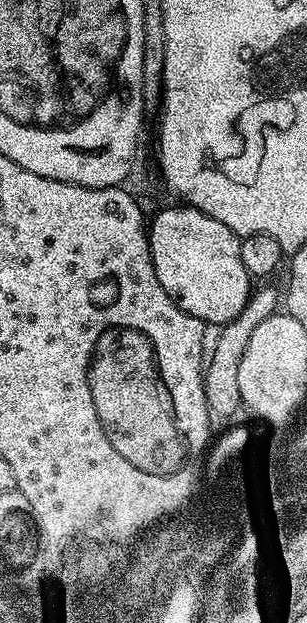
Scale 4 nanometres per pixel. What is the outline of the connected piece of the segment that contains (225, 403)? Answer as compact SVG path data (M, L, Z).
M257 287L249 296L246 306L242 306L242 312L238 318L223 325L216 336L216 341L211 341L210 351L206 356L204 369L204 393L208 403L209 413L213 417L228 416L235 408L241 407L240 395L238 394L238 366L242 362L242 354L246 354L246 345L250 342L258 322L266 322L266 318L277 315L278 307L282 304L282 292L276 288Z

